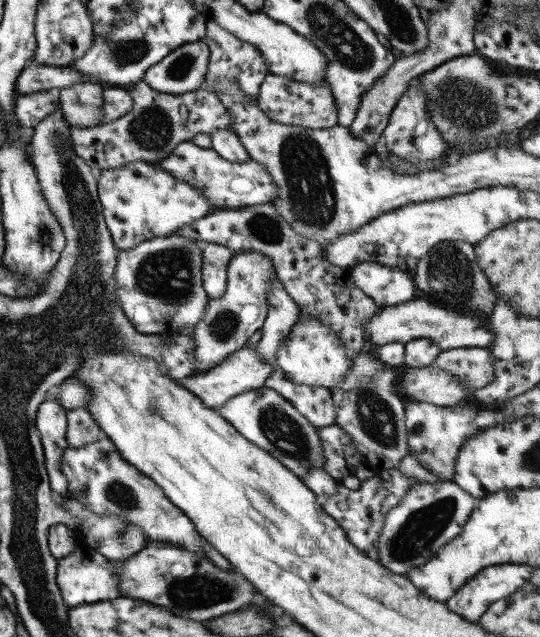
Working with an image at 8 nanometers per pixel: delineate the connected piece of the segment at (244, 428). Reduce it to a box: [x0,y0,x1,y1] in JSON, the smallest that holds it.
[218,386,324,478]

